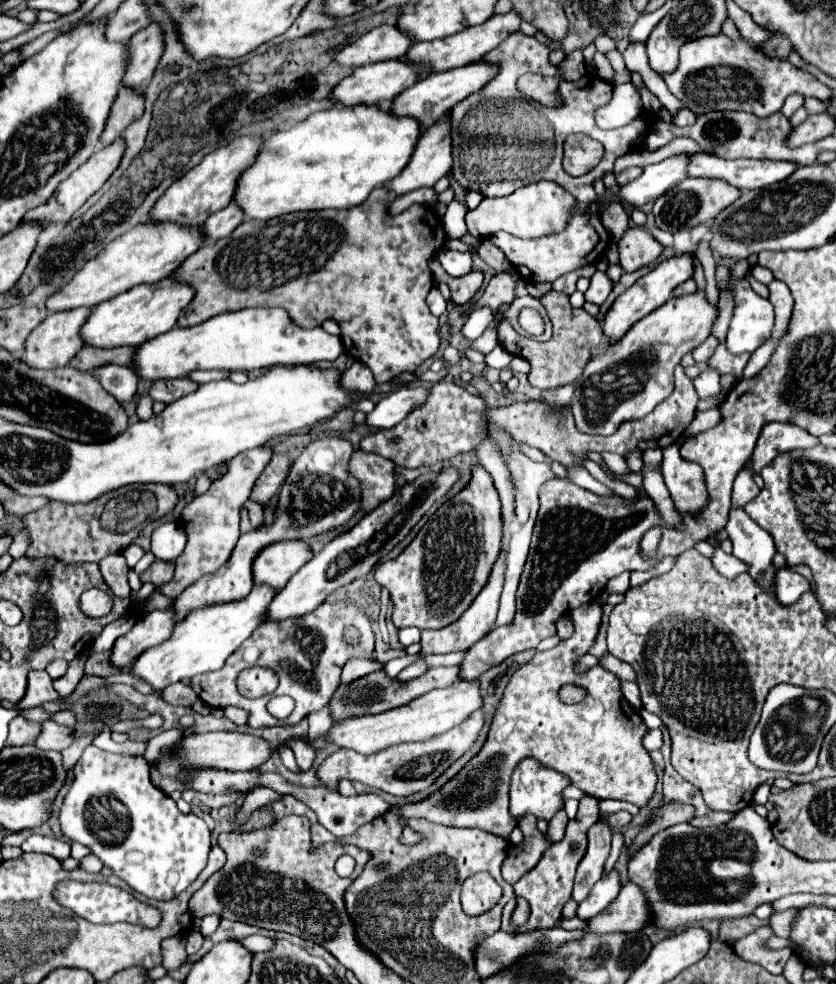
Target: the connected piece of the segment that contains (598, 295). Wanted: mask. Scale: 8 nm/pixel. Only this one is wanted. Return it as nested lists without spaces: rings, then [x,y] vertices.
[[[595,272],[593,278],[591,278],[591,286],[585,292],[585,300],[593,302],[593,304],[603,304],[607,300],[611,288],[613,288],[613,282],[607,278],[607,274],[605,272]]]

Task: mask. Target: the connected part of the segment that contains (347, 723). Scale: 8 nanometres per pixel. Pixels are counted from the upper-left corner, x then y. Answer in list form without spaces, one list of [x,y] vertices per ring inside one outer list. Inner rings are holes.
[[[461,678],[447,688],[427,692],[427,694],[411,700],[405,706],[399,706],[399,708],[393,708],[393,710],[387,710],[381,714],[351,716],[347,720],[335,722],[325,736],[319,736],[315,740],[307,738],[307,736],[303,736],[303,738],[293,736],[293,738],[287,738],[283,744],[291,746],[293,740],[307,740],[315,752],[323,750],[327,744],[335,744],[337,748],[349,748],[349,750],[355,750],[361,754],[375,754],[375,752],[385,750],[395,744],[421,742],[421,740],[429,740],[433,736],[439,736],[439,734],[447,732],[449,728],[461,724],[465,718],[469,718],[481,706],[483,706],[483,698],[481,698],[479,680],[463,680]]]

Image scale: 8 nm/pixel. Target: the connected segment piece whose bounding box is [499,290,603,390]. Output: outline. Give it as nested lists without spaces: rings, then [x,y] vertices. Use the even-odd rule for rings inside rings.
[[[547,292],[539,298],[539,302],[547,308],[547,316],[551,318],[553,324],[553,336],[549,342],[535,342],[519,336],[511,324],[499,324],[499,344],[513,356],[521,356],[531,364],[529,372],[529,382],[531,386],[537,386],[541,390],[545,388],[559,388],[565,384],[575,384],[577,378],[581,376],[587,360],[591,358],[591,348],[595,348],[601,342],[601,324],[597,318],[587,314],[583,308],[573,308],[569,304],[569,296],[563,292]]]

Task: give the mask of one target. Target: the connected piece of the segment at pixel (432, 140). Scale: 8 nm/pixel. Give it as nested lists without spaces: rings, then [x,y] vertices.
[[[445,114],[441,120],[437,120],[431,128],[427,128],[423,132],[423,136],[419,138],[415,152],[411,156],[413,160],[407,164],[407,168],[395,178],[391,180],[391,184],[387,184],[391,194],[405,194],[423,186],[435,186],[435,182],[439,178],[443,178],[451,166],[453,166],[453,148],[451,148],[451,114]]]

